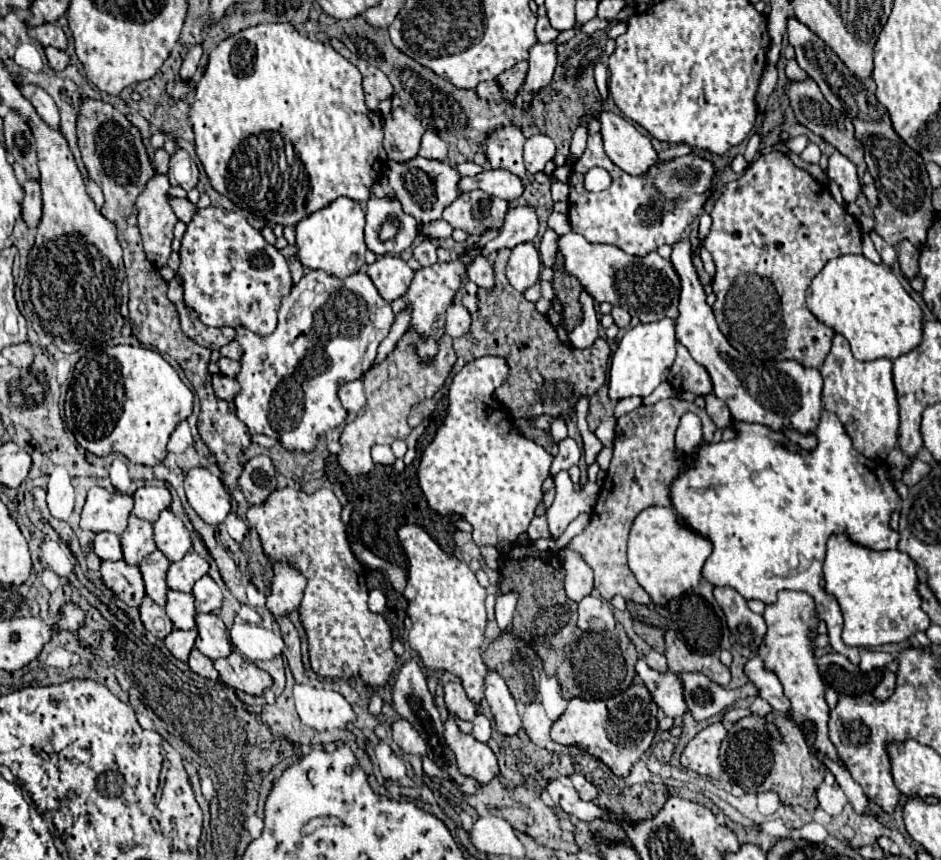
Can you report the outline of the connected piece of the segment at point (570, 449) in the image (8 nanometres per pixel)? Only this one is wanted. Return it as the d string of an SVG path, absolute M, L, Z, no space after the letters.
M572 438L562 440L558 444L558 448L560 448L560 452L558 452L558 456L554 458L554 462L550 466L550 474L552 476L556 476L562 470L568 470L570 466L578 464L578 460L580 460L580 448L578 448L578 444Z

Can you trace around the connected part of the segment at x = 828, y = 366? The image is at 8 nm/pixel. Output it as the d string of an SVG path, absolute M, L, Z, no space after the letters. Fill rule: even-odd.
M834 334L832 350L820 366L820 374L824 378L824 408L838 414L856 450L866 458L886 460L890 450L898 446L900 428L898 396L892 380L892 360L878 358L872 362L858 362L852 356L848 340L842 334Z

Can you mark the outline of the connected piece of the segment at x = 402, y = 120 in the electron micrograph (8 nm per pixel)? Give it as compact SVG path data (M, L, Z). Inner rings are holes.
M404 106L392 108L384 120L384 150L388 160L406 162L418 154L420 138L424 134L422 122Z

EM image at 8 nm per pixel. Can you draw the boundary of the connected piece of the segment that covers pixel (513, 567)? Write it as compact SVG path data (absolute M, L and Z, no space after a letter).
M534 544L514 546L508 558L502 558L502 574L506 578L500 590L520 592L512 632L528 640L528 644L538 652L544 662L544 672L560 680L564 698L580 696L584 700L602 700L632 684L636 676L634 664L638 660L636 646L626 636L622 624L616 624L612 632L602 634L582 632L576 626L576 602L572 602L564 592L566 572L556 552L540 552Z

